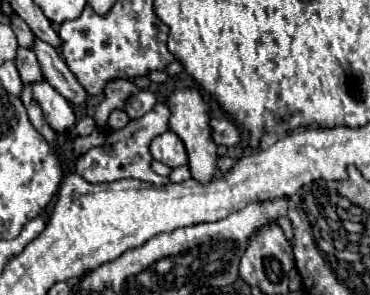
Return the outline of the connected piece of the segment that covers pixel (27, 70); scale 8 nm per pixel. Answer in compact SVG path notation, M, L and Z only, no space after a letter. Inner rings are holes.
M24 47L18 49L18 55L16 55L16 69L18 69L18 73L20 73L22 83L26 83L26 85L42 79L42 71L40 71L36 53L34 53L32 49L24 49Z

